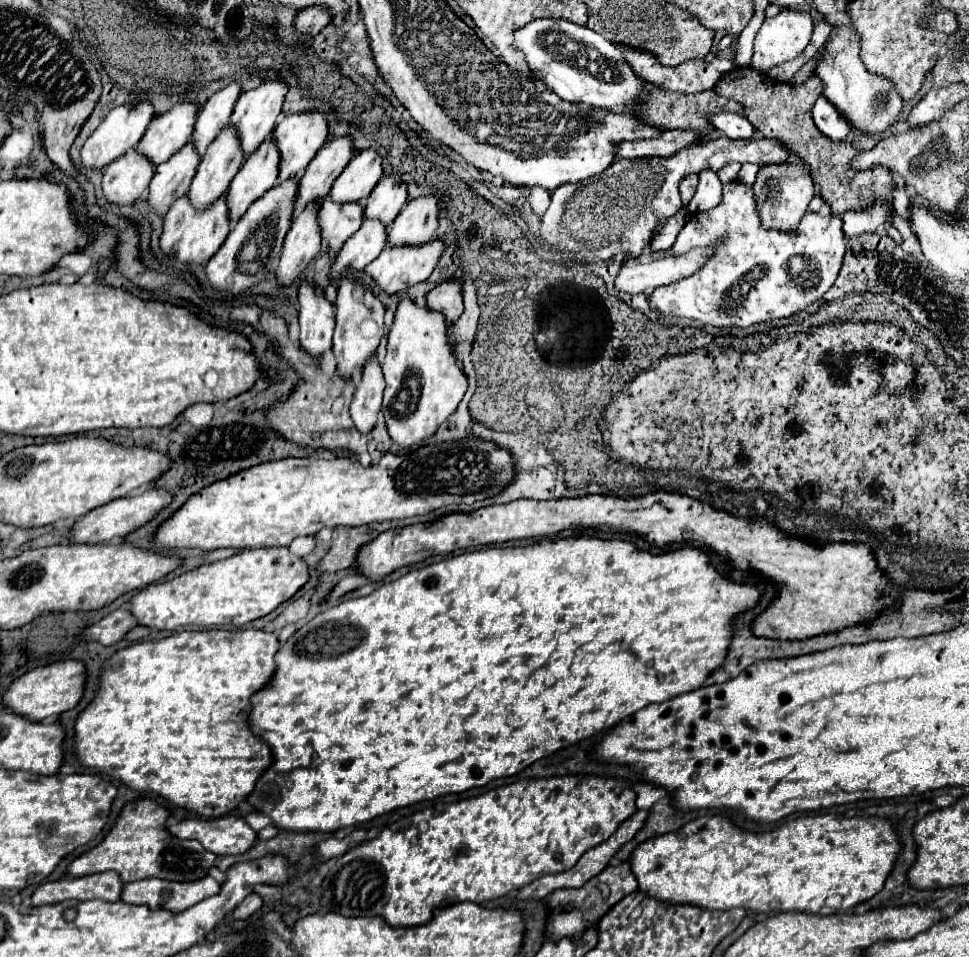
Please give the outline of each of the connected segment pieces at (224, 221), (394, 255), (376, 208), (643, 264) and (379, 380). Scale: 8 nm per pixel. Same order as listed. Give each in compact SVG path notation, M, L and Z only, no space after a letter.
M182 196L182 198L178 198L178 202L174 202L174 206L164 216L160 248L162 248L164 256L172 254L182 264L206 264L218 252L222 242L226 240L230 228L232 228L232 224L228 220L228 210L226 210L224 198L214 202L214 206L210 206L204 212L194 212L192 206L188 204L188 198Z
M438 240L422 244L422 246L402 246L402 248L390 248L390 246L386 246L380 252L380 256L366 266L364 272L376 282L376 286L382 292L386 292L390 296L392 294L400 294L406 288L410 288L410 286L426 280L432 274L434 266L436 266L436 262L438 262L438 258L442 254L442 250L444 250L444 246Z
M392 176L382 178L364 204L366 220L380 220L384 226L390 226L406 204L406 186L398 184Z
M670 250L666 252L652 252L652 254L640 254L638 258L626 258L618 276L616 276L616 290L626 292L626 294L650 294L654 288L658 286L666 286L678 278L686 278L692 274L692 270L698 270L698 266L702 266L702 262L706 262L706 258L710 256L710 250L692 250L690 254L684 256L672 256Z
M370 360L366 364L366 370L362 372L362 378L354 392L354 400L350 404L350 414L358 432L368 434L376 426L376 418L382 406L382 392L384 392L382 368L376 360Z

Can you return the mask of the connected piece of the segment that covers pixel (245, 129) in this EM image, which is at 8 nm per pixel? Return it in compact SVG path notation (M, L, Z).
M272 80L272 82L260 84L258 88L254 88L250 92L240 94L240 98L238 98L236 106L234 106L234 112L230 116L230 126L236 128L236 136L240 140L240 148L242 148L244 160L250 158L258 150L258 146L270 136L270 132L272 132L272 128L276 124L276 118L280 114L280 108L282 108L286 92L288 92L288 88L286 88L284 82Z

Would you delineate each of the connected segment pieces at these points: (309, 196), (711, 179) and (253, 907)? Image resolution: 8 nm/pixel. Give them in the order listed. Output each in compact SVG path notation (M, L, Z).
M336 138L332 142L326 142L322 150L314 156L310 166L306 168L304 176L298 182L296 198L292 202L294 212L298 208L306 208L312 202L324 200L334 184L334 180L340 176L344 166L352 158L352 140L350 138Z
M702 170L698 176L700 176L698 190L688 204L688 210L692 214L712 210L722 202L722 182L720 182L718 174L712 170Z
M250 894L246 896L234 910L234 918L236 920L246 920L250 918L254 912L258 912L262 908L262 898L258 894Z

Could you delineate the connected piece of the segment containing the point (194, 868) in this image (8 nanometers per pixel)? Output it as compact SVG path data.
M142 798L142 800L124 804L110 832L102 838L98 846L74 858L68 864L68 874L70 876L88 876L88 874L102 872L94 868L114 868L114 872L120 874L120 880L124 884L144 880L150 876L164 878L164 880L178 880L178 882L190 882L190 880L204 878L208 870L216 864L216 856L212 852L206 852L202 844L194 840L176 838L174 842L174 836L170 836L164 826L166 818L168 818L168 812L154 800Z

